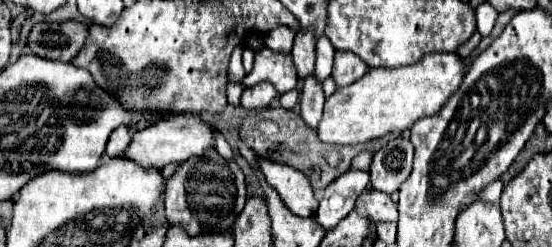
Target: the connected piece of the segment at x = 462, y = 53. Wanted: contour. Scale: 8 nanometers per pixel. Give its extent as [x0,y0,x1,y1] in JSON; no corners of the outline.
[456,31,482,58]

